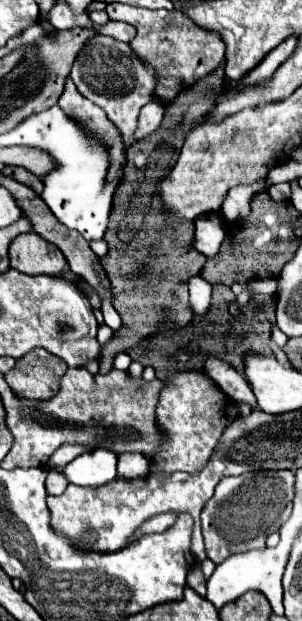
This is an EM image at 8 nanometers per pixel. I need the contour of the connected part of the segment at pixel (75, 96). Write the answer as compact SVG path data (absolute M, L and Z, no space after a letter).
M66 81L64 93L58 101L58 105L72 115L74 119L78 119L80 123L86 125L88 131L98 133L106 145L110 147L110 173L108 173L108 181L114 179L120 163L122 163L122 141L118 135L118 129L112 125L112 121L108 121L106 113L94 105L92 101L88 101L86 97L80 97L80 93L76 93L76 87L72 85L72 81Z

